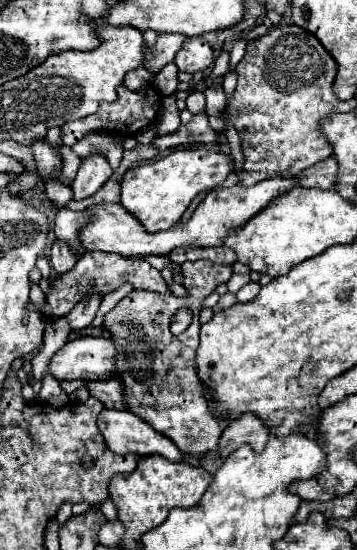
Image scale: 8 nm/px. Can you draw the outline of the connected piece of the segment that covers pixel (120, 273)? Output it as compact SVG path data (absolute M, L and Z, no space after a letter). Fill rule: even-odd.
M85 252L83 258L79 258L79 262L71 270L67 270L63 274L57 274L57 278L51 282L49 294L45 294L43 308L37 308L33 302L29 302L27 310L37 310L37 312L41 312L49 318L61 318L61 316L69 314L71 308L81 298L85 298L87 294L101 292L105 296L105 294L109 294L111 290L119 288L125 282L131 282L139 290L169 294L169 288L167 288L165 280L161 278L161 274L149 262L137 260L137 258L123 258L119 254L107 254L107 252Z

